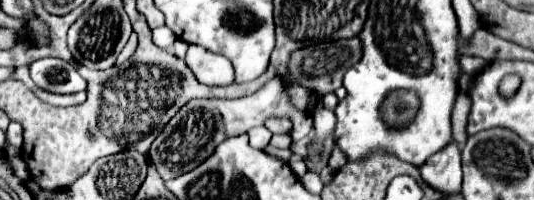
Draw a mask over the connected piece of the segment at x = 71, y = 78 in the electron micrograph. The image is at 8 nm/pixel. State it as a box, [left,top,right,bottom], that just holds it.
[29,59,85,93]

